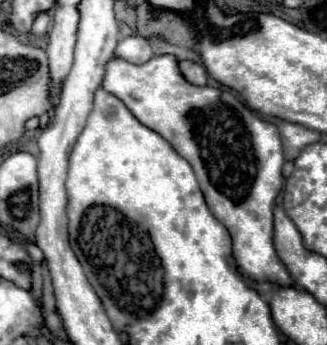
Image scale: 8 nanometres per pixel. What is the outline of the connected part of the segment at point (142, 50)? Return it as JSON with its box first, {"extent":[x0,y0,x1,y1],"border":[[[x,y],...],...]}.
{"extent":[114,36,154,64],"border":[[[142,36],[124,38],[118,44],[114,54],[124,58],[124,60],[128,60],[128,62],[132,62],[132,64],[144,64],[146,60],[150,60],[154,56],[154,52],[150,48],[150,42],[146,38],[142,38]]]}

